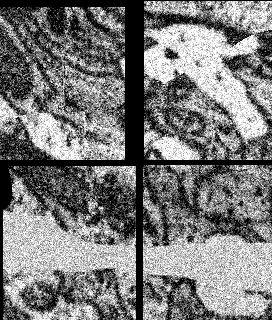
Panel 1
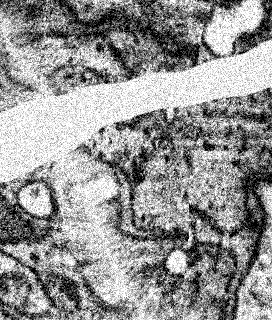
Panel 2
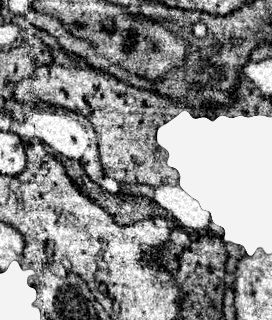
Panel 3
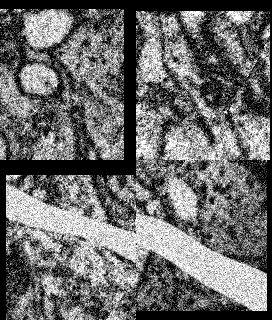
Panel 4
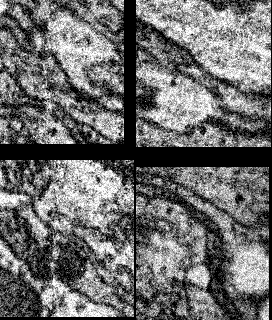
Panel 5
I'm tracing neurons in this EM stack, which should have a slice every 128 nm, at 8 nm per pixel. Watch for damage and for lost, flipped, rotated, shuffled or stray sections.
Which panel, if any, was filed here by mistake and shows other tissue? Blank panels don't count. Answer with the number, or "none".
none

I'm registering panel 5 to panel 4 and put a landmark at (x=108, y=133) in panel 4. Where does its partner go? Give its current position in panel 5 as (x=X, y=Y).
(x=96, y=103)

